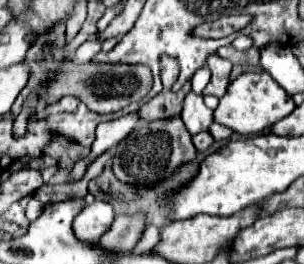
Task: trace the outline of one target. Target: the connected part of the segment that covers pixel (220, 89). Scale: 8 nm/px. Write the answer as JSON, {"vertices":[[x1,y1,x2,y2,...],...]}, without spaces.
{"vertices":[[211,54,209,60,207,60,207,66,211,70,211,82,205,86,203,94,213,94,217,98,221,98,227,90,227,84,229,84,229,72,231,72,231,62,219,58,217,54]]}

